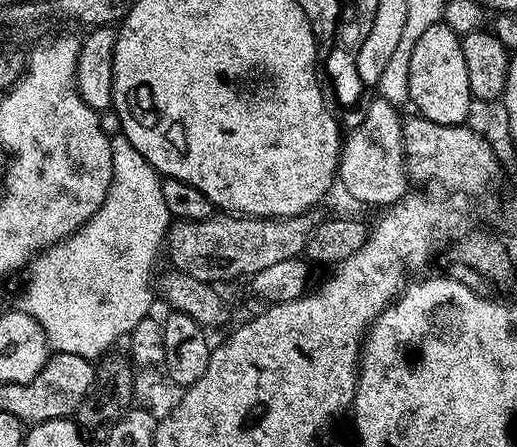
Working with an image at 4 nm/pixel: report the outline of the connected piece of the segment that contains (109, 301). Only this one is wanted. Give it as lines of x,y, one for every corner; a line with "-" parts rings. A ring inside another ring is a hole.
111,138
111,151
116,158
115,171
111,177
111,190
105,196
101,209
79,230
74,230
69,238
38,253
26,267
27,283
23,295
17,302
18,309
33,316
45,332
52,351
60,354
80,354
82,358
98,359
118,338
126,339
131,330
151,310
151,269
159,258
163,237
173,225
169,208
165,208
165,196
161,196
163,178
128,138
-
123,158
131,162
123,163

